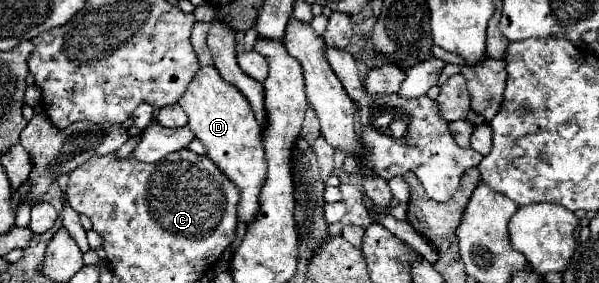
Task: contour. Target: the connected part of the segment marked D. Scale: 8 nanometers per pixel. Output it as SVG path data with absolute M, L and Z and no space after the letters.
M205 65L191 79L179 105L189 117L191 131L207 147L207 157L213 159L213 163L217 163L217 167L241 189L239 219L249 223L259 209L259 191L267 175L265 151L259 135L261 125L257 123L249 101L235 85L227 83L213 65Z

